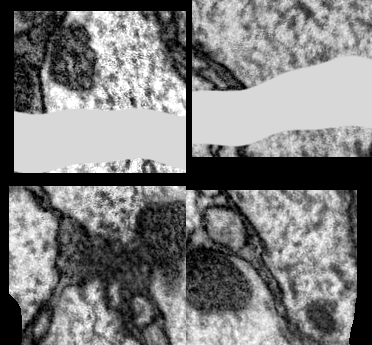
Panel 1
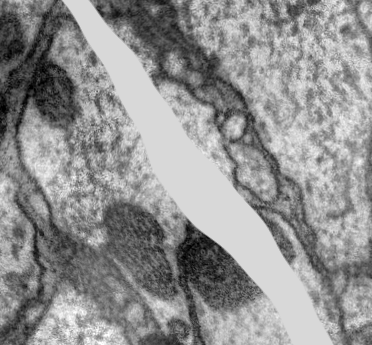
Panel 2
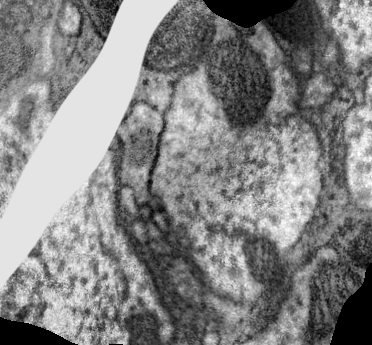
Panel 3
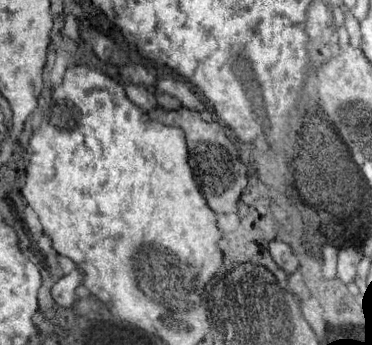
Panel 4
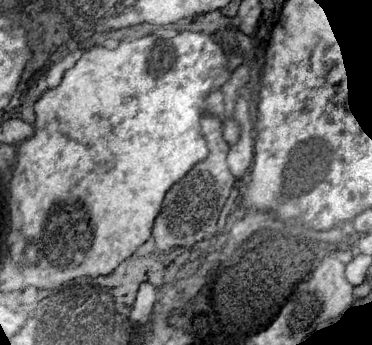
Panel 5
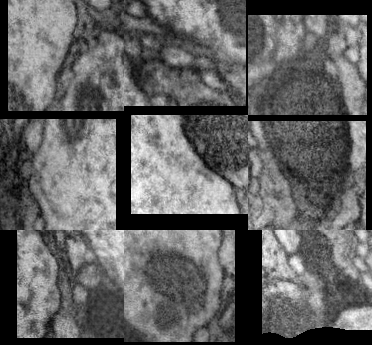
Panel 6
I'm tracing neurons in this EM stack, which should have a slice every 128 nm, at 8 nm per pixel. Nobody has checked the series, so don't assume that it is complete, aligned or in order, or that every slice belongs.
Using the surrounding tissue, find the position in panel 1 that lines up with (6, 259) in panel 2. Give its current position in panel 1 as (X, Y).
(23, 281)

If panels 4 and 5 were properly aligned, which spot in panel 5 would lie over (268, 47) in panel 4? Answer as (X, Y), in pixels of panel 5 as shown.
(323, 195)

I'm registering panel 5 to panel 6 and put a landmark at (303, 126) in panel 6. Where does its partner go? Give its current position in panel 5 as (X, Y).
(263, 265)

